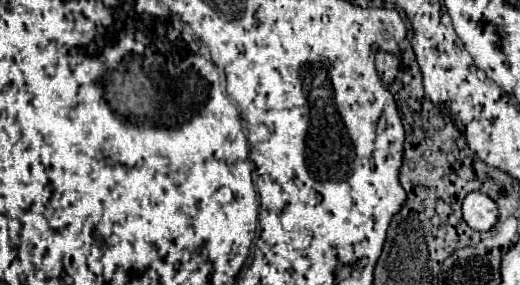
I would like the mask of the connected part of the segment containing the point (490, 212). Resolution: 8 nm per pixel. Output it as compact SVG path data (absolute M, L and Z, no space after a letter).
M471 192L463 200L463 220L473 230L491 230L499 220L499 208L487 194Z

